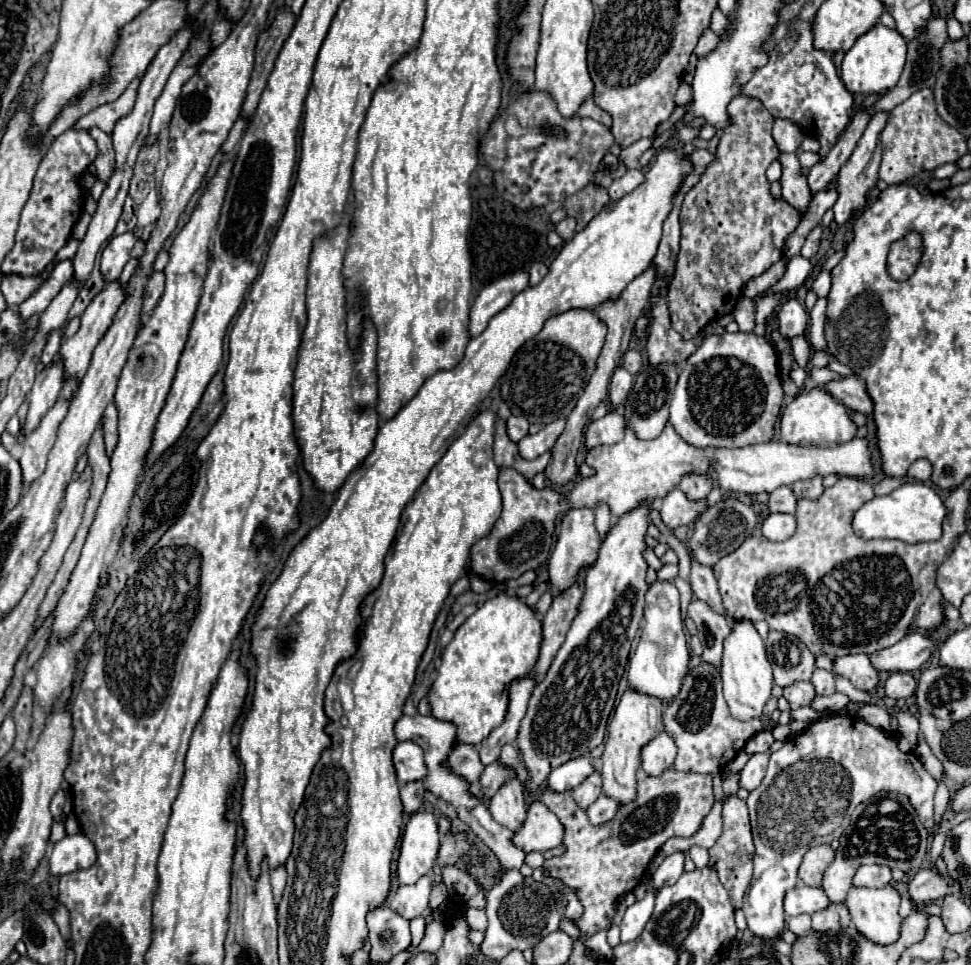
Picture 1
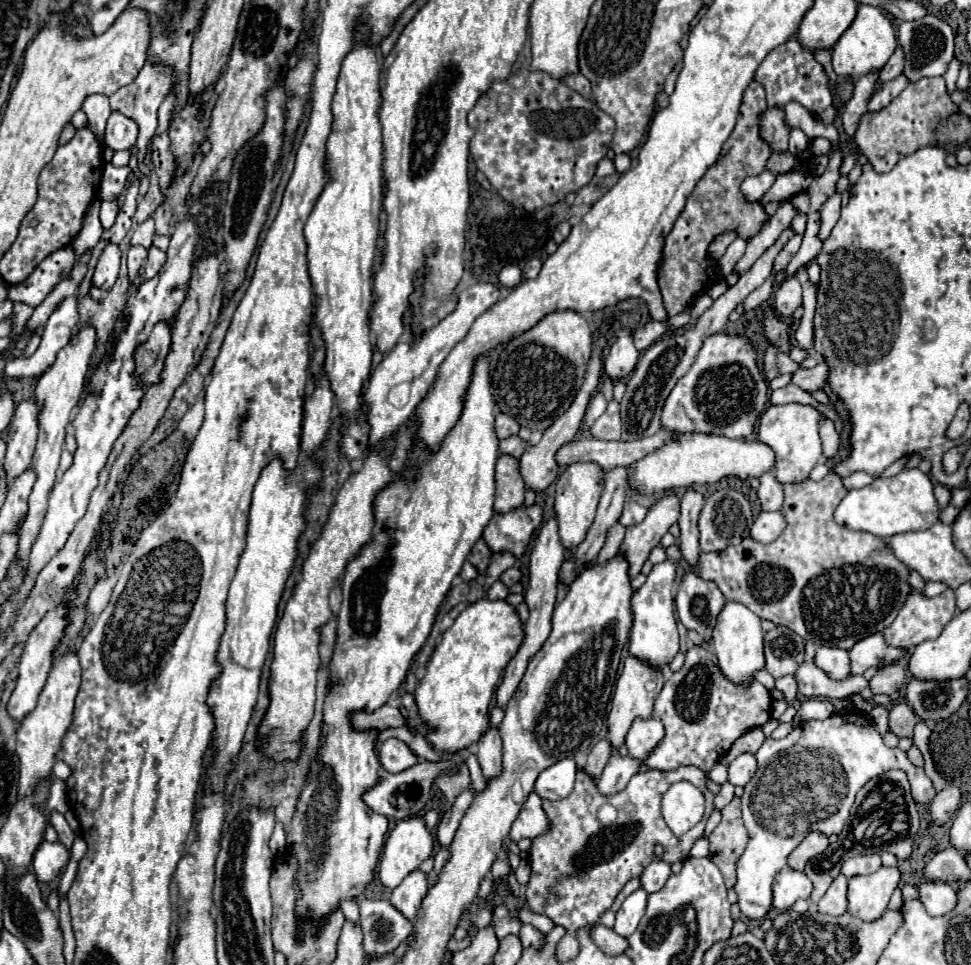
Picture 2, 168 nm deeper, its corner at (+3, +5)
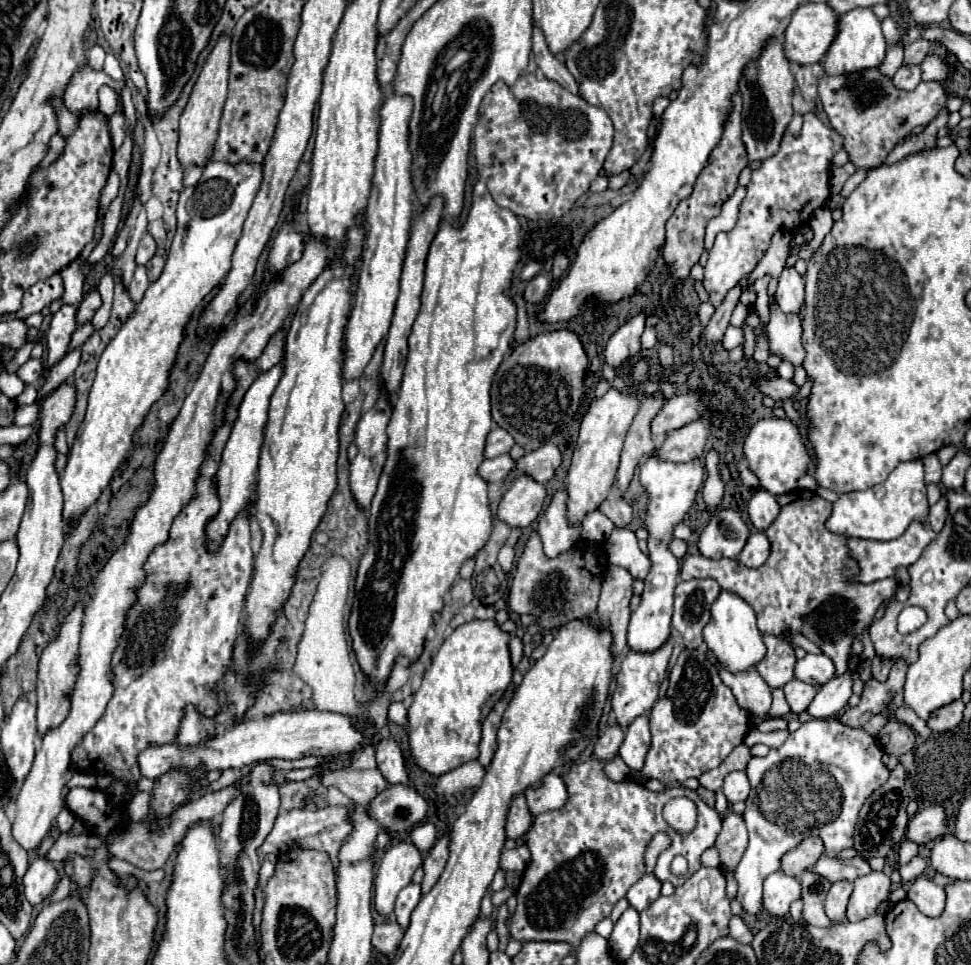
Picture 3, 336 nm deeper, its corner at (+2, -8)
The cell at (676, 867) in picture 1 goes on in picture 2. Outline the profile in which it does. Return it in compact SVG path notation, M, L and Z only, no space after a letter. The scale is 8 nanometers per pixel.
M652 861L644 871L642 871L642 889L646 893L656 893L656 889L662 889L668 877L672 875L670 863L666 861Z

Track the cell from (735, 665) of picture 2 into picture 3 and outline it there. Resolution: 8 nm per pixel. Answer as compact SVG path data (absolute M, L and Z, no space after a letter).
M721 590L717 600L711 606L711 620L703 630L703 640L707 648L719 658L719 662L729 672L743 672L755 668L755 664L765 656L765 644L761 632L757 628L753 608L737 594L729 590Z

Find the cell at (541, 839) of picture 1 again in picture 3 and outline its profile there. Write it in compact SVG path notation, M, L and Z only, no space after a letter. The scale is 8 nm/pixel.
M521 794L515 796L511 806L509 806L509 814L507 814L507 824L505 824L507 836L513 838L513 840L525 836L531 828L531 822L533 822L533 816L527 810L525 798Z

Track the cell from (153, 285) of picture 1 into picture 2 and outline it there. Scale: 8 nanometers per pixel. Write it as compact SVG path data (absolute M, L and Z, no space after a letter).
M154 245L148 249L148 259L146 259L146 265L144 265L144 273L142 273L142 279L148 279L148 277L154 277L162 265L166 261L166 253L156 249Z

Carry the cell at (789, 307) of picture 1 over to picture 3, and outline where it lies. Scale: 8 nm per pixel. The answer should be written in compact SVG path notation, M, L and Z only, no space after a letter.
M785 266L779 276L779 286L775 292L775 300L783 312L799 312L803 306L805 282L803 276L795 270L795 266Z

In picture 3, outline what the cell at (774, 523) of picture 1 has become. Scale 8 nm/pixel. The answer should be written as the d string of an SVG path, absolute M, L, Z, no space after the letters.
M757 532L757 534L751 534L745 548L741 550L739 554L739 562L743 566L749 566L749 568L757 568L761 566L767 558L769 558L769 552L771 552L771 544L765 536L765 532Z

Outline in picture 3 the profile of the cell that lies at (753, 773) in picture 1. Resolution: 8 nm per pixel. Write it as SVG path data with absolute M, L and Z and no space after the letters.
M731 772L725 776L725 782L723 782L723 794L725 798L729 800L729 804L735 804L739 800L747 800L749 796L749 778L745 772Z

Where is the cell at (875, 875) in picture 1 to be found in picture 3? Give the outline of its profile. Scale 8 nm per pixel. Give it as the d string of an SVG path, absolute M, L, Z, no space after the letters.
M821 856L811 870L829 882L839 882L839 880L853 882L855 878L871 872L869 864L863 858L841 860L841 858L829 858L829 856Z

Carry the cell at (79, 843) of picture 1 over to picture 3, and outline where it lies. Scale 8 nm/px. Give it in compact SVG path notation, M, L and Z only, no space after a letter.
M35 858L23 878L23 886L25 886L25 898L29 900L31 906L41 904L53 890L57 884L57 872L53 868L53 864L49 860L43 858Z

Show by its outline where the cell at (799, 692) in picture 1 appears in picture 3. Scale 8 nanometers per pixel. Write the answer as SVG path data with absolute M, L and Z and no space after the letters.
M775 688L771 690L771 696L773 696L773 706L769 710L769 716L771 718L785 718L785 716L791 716L791 710L789 710L789 704L783 696L783 690L781 688Z

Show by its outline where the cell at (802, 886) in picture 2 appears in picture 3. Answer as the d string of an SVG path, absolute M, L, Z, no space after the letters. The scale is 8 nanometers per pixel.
M781 870L769 874L763 882L763 906L773 916L785 916L793 900L801 898L801 884L797 878L783 874Z

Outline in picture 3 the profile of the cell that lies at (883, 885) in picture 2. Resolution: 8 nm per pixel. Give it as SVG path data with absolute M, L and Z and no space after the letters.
M869 872L857 878L847 906L847 920L857 922L861 918L871 916L877 906L889 898L889 888L891 880L885 872Z

